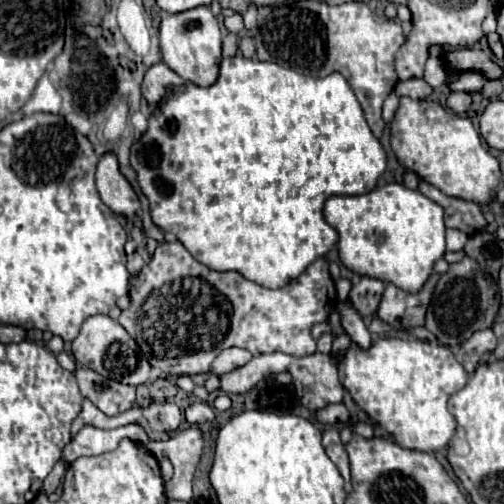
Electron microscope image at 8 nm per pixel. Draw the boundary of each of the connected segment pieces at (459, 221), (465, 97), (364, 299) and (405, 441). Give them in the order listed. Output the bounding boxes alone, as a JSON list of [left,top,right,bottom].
[[417,181,487,235],[447,93,471,113],[347,277,385,315],[339,339,465,453]]

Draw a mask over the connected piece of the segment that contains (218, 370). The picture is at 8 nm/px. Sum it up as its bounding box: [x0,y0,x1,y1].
[211,347,253,375]

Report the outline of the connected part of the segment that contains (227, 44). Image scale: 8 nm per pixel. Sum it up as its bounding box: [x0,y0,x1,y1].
[223,33,239,57]

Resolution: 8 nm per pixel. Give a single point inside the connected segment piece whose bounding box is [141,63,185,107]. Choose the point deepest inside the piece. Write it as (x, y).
(159, 77)

